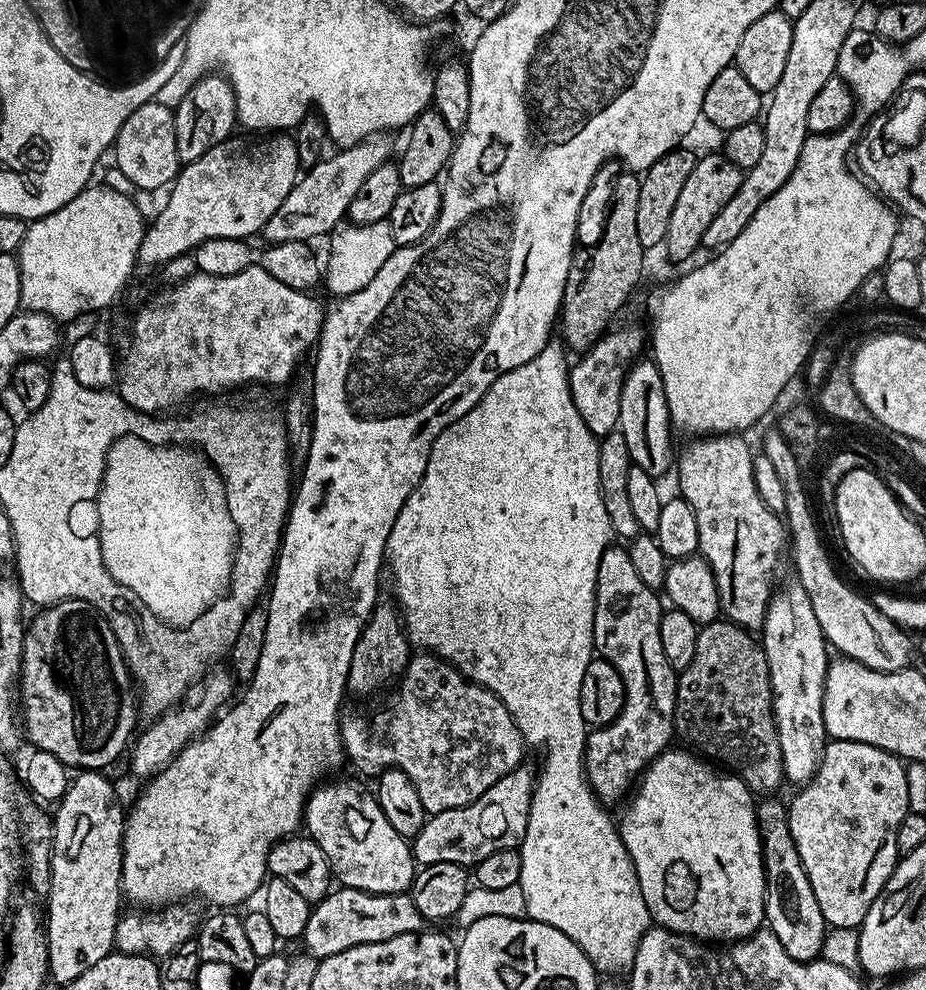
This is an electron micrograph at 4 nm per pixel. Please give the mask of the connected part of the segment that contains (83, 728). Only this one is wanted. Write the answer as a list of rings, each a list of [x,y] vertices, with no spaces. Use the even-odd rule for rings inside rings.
[[[60,600],[56,604],[50,604],[39,609],[40,612],[33,618],[32,624],[27,625],[24,634],[24,649],[20,658],[20,679],[18,681],[18,696],[22,701],[22,732],[33,745],[33,749],[49,751],[54,754],[69,769],[72,770],[104,770],[107,764],[112,764],[120,755],[125,755],[130,741],[133,739],[134,731],[132,727],[136,724],[138,717],[138,692],[134,687],[134,681],[131,672],[128,670],[128,663],[124,661],[124,651],[120,649],[118,638],[114,634],[112,627],[108,625],[107,620],[85,600]]]

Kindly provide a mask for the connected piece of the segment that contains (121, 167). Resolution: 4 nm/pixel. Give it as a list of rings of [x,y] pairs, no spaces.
[[[147,100],[122,126],[116,135],[114,153],[116,168],[136,188],[152,192],[155,188],[167,189],[182,167],[176,141],[176,114],[156,100]]]

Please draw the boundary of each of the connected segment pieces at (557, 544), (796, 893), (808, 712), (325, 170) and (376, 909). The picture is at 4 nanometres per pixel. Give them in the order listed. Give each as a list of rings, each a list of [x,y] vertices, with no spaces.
[[[537,358],[526,362],[526,366],[518,366],[518,370],[510,370],[506,377],[507,382],[497,383],[496,387],[486,390],[486,394],[482,397],[474,407],[471,408],[466,414],[462,414],[462,418],[458,418],[458,422],[454,422],[450,426],[446,426],[446,430],[442,430],[442,434],[438,434],[438,438],[432,444],[430,450],[430,458],[426,462],[426,474],[422,474],[422,478],[418,482],[418,486],[414,490],[414,494],[410,494],[410,498],[406,498],[406,502],[402,506],[402,510],[398,510],[398,518],[394,518],[394,526],[390,530],[390,538],[388,539],[388,546],[386,549],[386,568],[387,571],[392,571],[392,588],[396,591],[396,597],[394,597],[395,603],[398,605],[402,619],[407,625],[408,629],[406,635],[408,637],[409,645],[418,647],[417,649],[423,650],[425,653],[438,656],[441,660],[448,661],[457,668],[460,673],[466,677],[467,680],[472,680],[476,684],[480,684],[486,690],[490,690],[496,697],[503,702],[506,706],[506,710],[510,710],[510,714],[514,718],[514,722],[518,726],[518,730],[524,735],[525,745],[531,746],[532,744],[536,748],[541,748],[544,751],[544,761],[541,762],[540,768],[538,764],[538,775],[536,777],[536,789],[532,792],[532,801],[530,802],[530,818],[528,819],[528,825],[526,826],[526,834],[524,839],[520,841],[518,847],[520,850],[520,857],[522,858],[522,874],[520,875],[520,886],[526,898],[526,912],[527,919],[537,920],[542,922],[546,926],[554,926],[554,930],[562,930],[562,934],[566,934],[566,938],[570,938],[580,947],[581,950],[592,961],[592,967],[596,969],[597,973],[606,974],[608,970],[624,970],[631,969],[634,962],[634,954],[638,954],[638,942],[642,942],[642,938],[647,934],[650,925],[653,923],[652,915],[648,912],[646,906],[646,898],[642,898],[642,886],[638,882],[638,874],[636,873],[636,867],[634,862],[630,858],[630,854],[622,850],[620,843],[620,834],[617,825],[608,817],[609,809],[601,805],[600,801],[596,799],[596,793],[593,792],[592,787],[588,784],[588,777],[584,774],[584,747],[588,741],[589,727],[585,724],[584,719],[580,717],[580,707],[578,706],[578,694],[582,691],[582,678],[586,675],[586,666],[588,661],[593,659],[594,652],[591,647],[592,639],[594,638],[594,606],[596,605],[596,583],[598,582],[598,562],[602,562],[602,554],[613,543],[614,533],[610,526],[610,514],[606,514],[606,505],[602,502],[602,490],[600,489],[600,483],[594,478],[584,480],[581,484],[567,484],[566,481],[560,477],[560,472],[564,472],[568,468],[568,464],[572,464],[572,468],[576,472],[580,472],[584,468],[584,464],[591,465],[593,463],[596,451],[600,448],[600,440],[593,434],[589,428],[584,425],[582,418],[576,415],[572,406],[572,395],[570,394],[570,386],[568,385],[568,374],[570,371],[569,361],[564,360],[544,360],[545,358]]]
[[[776,798],[761,799],[756,806],[756,818],[760,821],[760,841],[764,851],[766,928],[774,934],[774,938],[778,938],[778,942],[782,942],[782,946],[786,946],[786,954],[790,954],[790,958],[798,962],[815,960],[823,950],[826,923],[794,844],[785,801],[772,799]]]
[[[799,582],[791,583],[781,583],[773,591],[772,600],[768,604],[768,613],[764,615],[762,647],[770,670],[772,709],[778,730],[778,746],[782,746],[784,778],[789,785],[792,783],[796,784],[795,786],[803,786],[818,770],[825,743],[829,739],[822,718],[822,698],[824,683],[828,677],[830,645],[824,639],[822,626],[818,626],[818,618],[814,618],[814,606],[810,606],[810,598],[806,598],[806,590],[802,590]]]
[[[374,135],[364,141],[350,147],[341,149],[336,155],[327,155],[314,168],[305,171],[305,174],[291,188],[290,194],[286,194],[286,202],[282,202],[282,206],[278,206],[278,210],[274,210],[274,218],[270,218],[270,222],[266,222],[262,236],[268,239],[269,245],[286,243],[286,242],[312,242],[314,238],[318,238],[325,234],[329,235],[339,224],[340,220],[344,220],[348,213],[350,202],[353,201],[355,194],[365,182],[366,178],[378,168],[378,166],[389,161],[390,144],[386,140],[385,135]]]
[[[340,886],[329,891],[328,895],[309,911],[302,937],[303,951],[317,958],[333,956],[354,946],[386,942],[386,938],[394,938],[398,934],[419,932],[425,924],[426,921],[422,914],[418,914],[418,906],[414,906],[411,895],[374,894]]]

